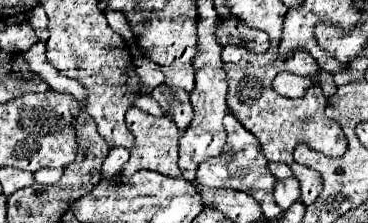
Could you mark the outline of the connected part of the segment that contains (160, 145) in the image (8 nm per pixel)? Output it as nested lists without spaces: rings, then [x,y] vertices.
[[[135,105],[127,111],[125,115],[129,131],[135,135],[135,147],[131,149],[131,157],[123,167],[123,175],[131,175],[139,169],[149,169],[157,171],[167,177],[179,177],[179,167],[177,167],[177,151],[179,151],[179,129],[171,119],[155,119],[149,113],[137,109]]]

